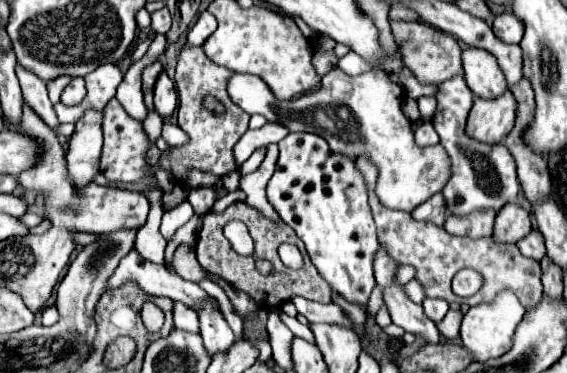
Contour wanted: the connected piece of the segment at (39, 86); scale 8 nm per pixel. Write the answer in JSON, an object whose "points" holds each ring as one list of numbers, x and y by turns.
{"points":[[17,65,17,77,19,77,19,83,21,83,21,89,23,89,23,97,25,101,35,109,35,113,51,127,51,129,57,129,61,123,55,115,55,109,53,109,53,103,49,101,47,97,47,87,45,83,33,75,31,71,23,69,21,65]]}

